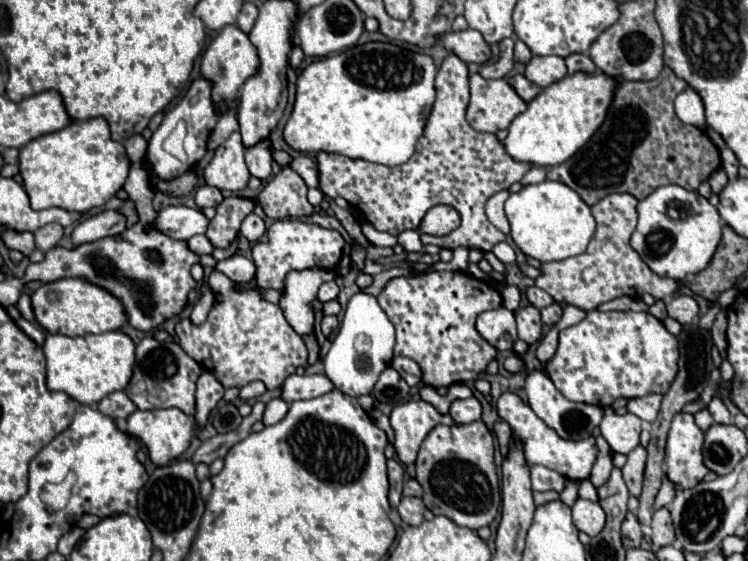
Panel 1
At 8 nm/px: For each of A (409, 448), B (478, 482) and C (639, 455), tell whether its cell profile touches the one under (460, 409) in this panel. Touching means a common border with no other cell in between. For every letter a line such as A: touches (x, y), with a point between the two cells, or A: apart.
A: touches (451, 418)
B: touches (467, 423)
C: apart

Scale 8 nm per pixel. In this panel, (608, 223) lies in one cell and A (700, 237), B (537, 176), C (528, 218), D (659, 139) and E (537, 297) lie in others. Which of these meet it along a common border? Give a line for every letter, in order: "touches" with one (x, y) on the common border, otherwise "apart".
A: touches (640, 256)
B: apart
C: touches (586, 246)
D: touches (615, 193)
E: touches (547, 292)

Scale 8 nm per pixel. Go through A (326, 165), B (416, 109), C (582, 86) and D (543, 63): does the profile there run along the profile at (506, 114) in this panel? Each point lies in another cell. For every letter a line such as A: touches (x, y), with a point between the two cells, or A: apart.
A: touches (466, 112)
B: apart
C: touches (517, 115)
D: apart

